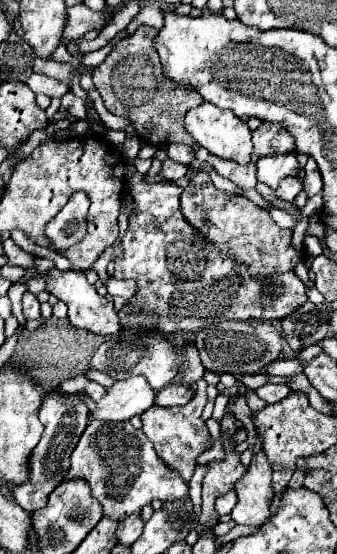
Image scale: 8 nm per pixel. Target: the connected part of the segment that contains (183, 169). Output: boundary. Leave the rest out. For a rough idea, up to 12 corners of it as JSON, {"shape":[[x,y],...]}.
{"shape":[[174,160],[162,164],[162,176],[176,180],[186,176],[188,166]]}

